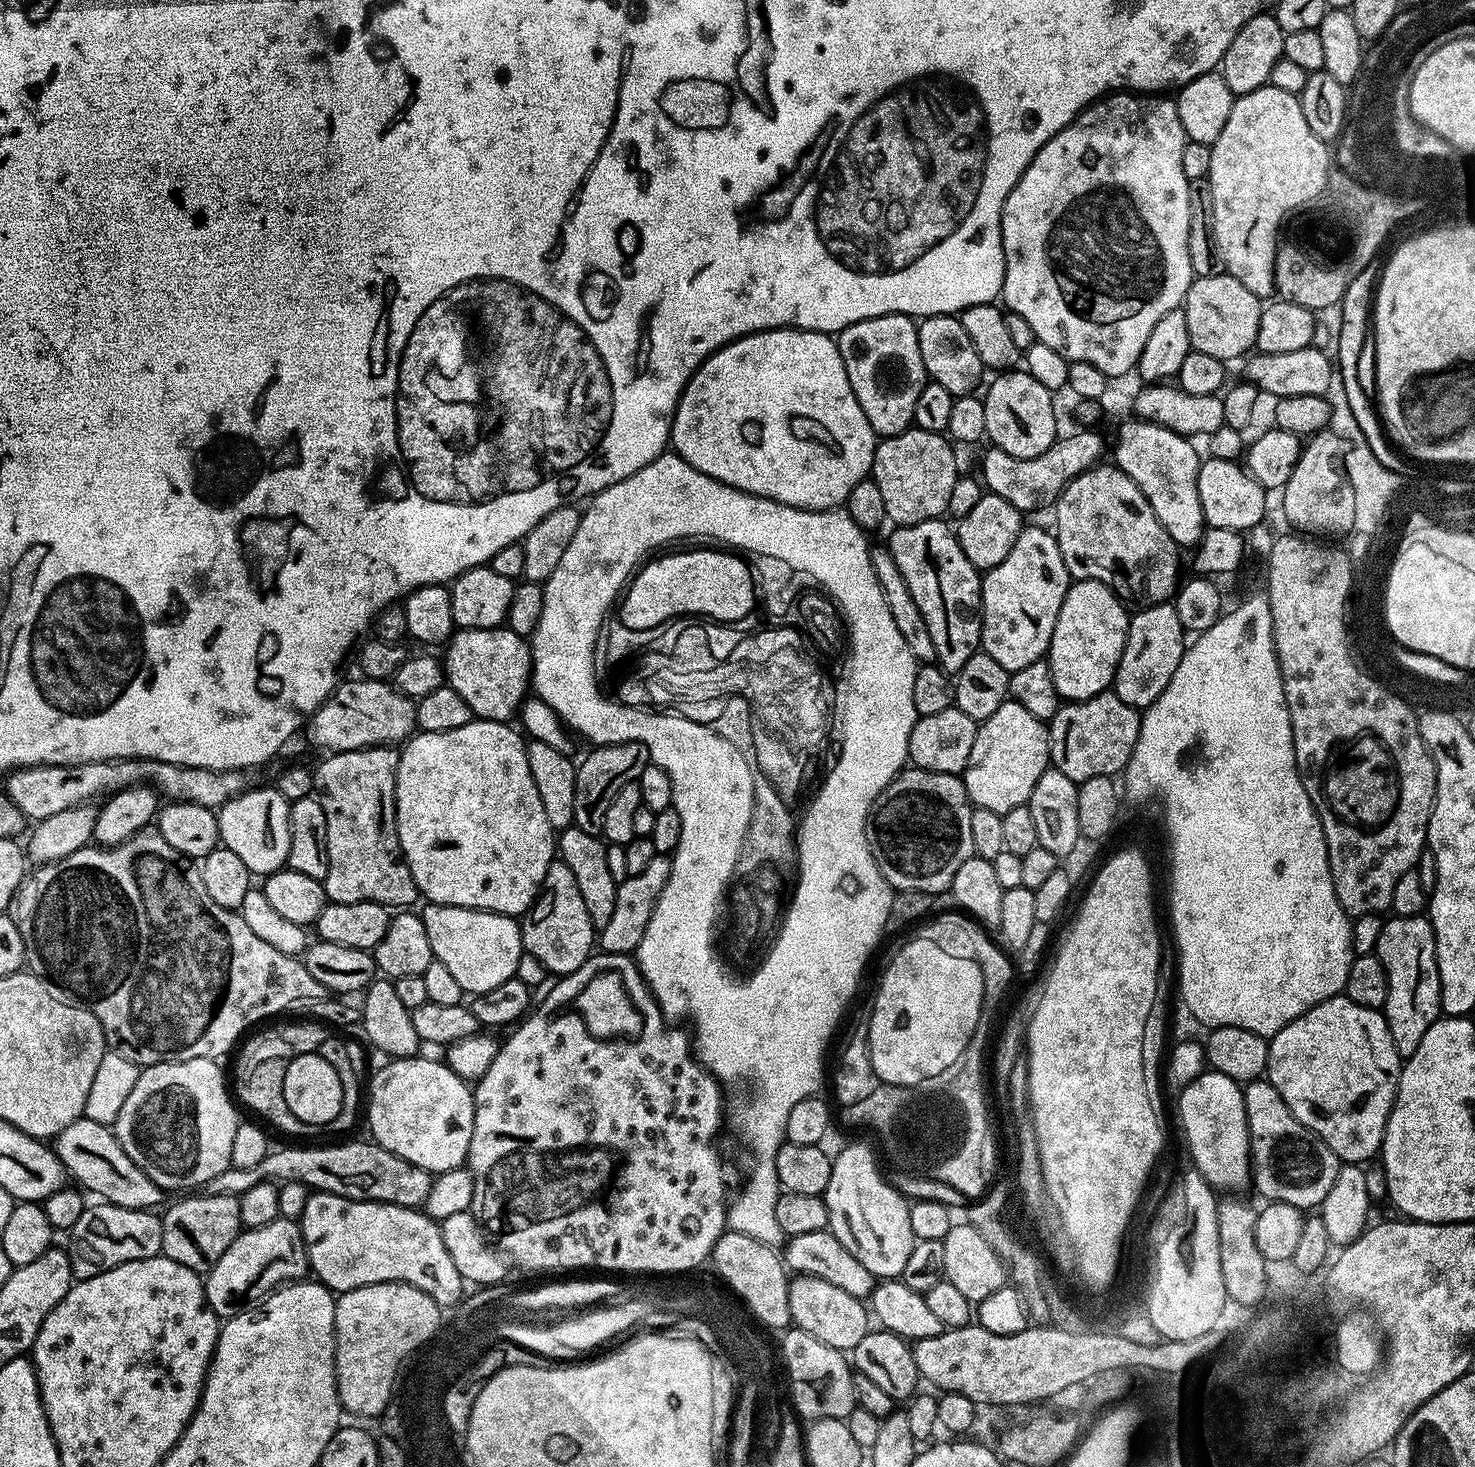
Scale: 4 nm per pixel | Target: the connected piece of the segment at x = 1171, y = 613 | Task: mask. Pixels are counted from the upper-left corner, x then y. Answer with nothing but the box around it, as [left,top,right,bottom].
[1114,603,1186,709]

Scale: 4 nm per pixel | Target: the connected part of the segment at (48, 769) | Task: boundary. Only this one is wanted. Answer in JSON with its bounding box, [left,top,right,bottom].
[2,760,246,822]

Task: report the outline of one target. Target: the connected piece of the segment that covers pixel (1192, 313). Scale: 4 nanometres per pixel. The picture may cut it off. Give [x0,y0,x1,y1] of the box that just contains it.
[1182,274,1262,362]

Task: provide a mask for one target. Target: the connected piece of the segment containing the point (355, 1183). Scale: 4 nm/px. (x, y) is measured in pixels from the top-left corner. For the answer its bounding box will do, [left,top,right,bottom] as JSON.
[202,1142,433,1209]

